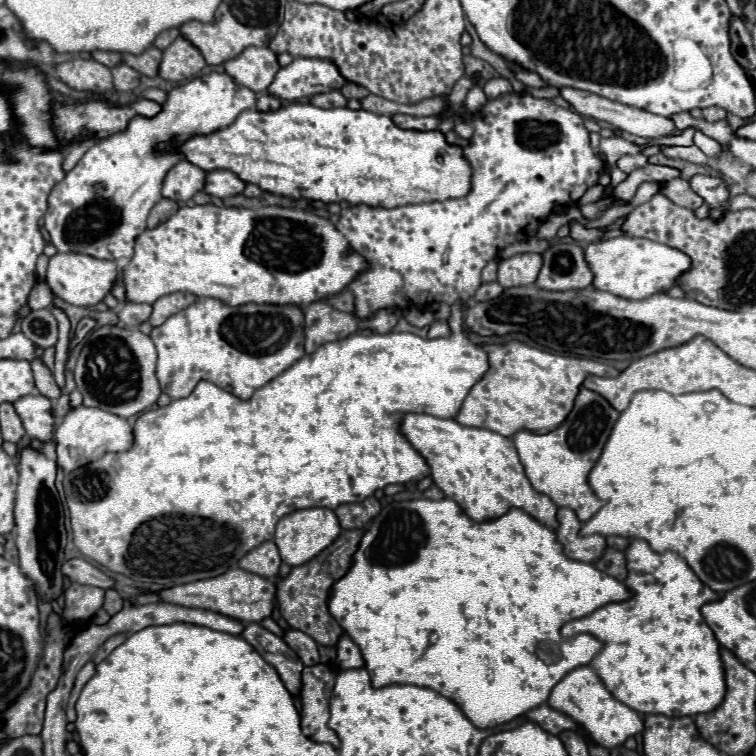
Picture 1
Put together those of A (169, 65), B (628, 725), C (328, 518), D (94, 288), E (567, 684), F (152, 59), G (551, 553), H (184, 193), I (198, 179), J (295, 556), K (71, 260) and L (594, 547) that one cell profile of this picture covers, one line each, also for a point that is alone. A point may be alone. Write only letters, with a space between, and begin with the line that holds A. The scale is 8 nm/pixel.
A
B E
C J
D K
F
G
H I
L

